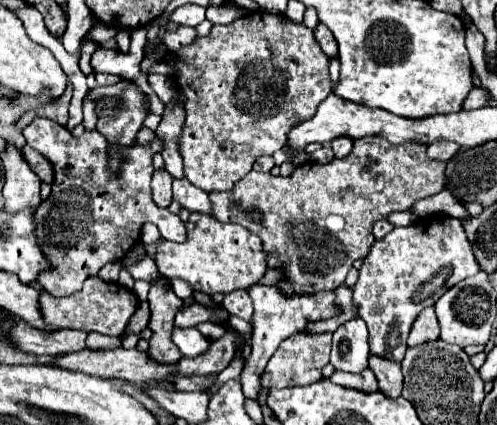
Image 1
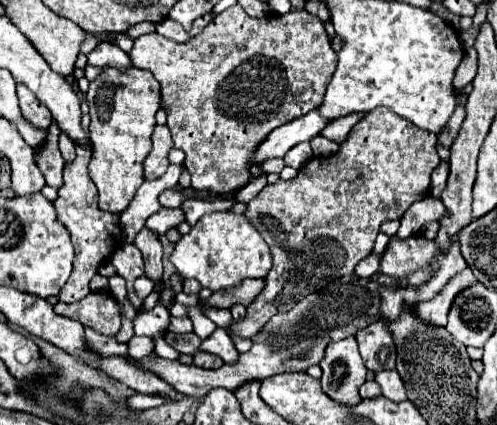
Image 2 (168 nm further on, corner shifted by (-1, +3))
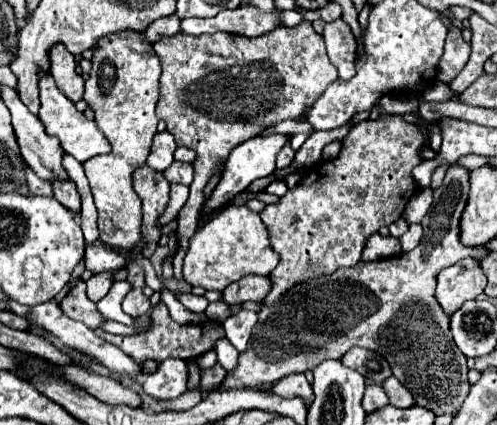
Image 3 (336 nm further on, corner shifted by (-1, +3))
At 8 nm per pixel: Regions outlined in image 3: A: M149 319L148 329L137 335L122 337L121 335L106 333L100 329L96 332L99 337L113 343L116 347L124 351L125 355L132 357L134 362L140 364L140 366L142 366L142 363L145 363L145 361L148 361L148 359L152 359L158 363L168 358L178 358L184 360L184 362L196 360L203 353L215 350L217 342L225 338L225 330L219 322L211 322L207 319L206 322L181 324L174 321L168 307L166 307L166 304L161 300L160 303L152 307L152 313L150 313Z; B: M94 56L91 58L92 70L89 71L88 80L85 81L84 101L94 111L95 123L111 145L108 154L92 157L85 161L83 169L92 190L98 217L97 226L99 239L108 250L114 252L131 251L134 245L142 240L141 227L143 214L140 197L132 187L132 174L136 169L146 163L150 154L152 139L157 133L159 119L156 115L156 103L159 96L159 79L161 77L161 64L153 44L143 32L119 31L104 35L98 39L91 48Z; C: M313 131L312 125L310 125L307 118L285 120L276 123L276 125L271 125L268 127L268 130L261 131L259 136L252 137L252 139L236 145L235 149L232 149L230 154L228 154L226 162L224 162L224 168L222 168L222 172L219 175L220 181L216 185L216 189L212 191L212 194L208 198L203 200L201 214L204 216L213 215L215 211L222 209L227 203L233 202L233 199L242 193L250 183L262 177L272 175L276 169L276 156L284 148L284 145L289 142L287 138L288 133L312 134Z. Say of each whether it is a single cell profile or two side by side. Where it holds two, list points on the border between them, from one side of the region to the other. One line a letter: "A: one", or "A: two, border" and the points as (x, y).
A: one
B: one
C: two, border (286, 134), (273, 133), (259, 136)

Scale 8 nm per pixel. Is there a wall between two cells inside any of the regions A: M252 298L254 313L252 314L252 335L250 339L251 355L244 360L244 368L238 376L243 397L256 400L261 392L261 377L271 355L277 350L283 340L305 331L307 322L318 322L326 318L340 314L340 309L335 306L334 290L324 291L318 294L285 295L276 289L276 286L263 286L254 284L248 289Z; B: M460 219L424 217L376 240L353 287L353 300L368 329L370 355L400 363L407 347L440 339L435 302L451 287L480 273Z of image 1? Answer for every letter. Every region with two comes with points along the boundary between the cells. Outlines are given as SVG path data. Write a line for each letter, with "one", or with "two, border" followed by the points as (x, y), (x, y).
A: one
B: two, border (433, 306), (424, 308), (412, 322), (407, 334), (408, 346)

